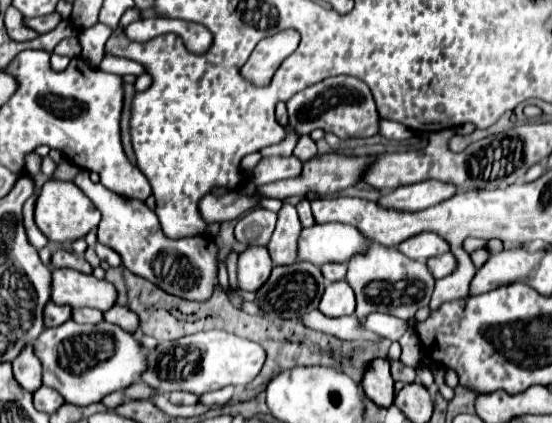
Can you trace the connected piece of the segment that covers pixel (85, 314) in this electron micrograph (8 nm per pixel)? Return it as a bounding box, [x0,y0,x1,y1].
[71,307,103,323]

